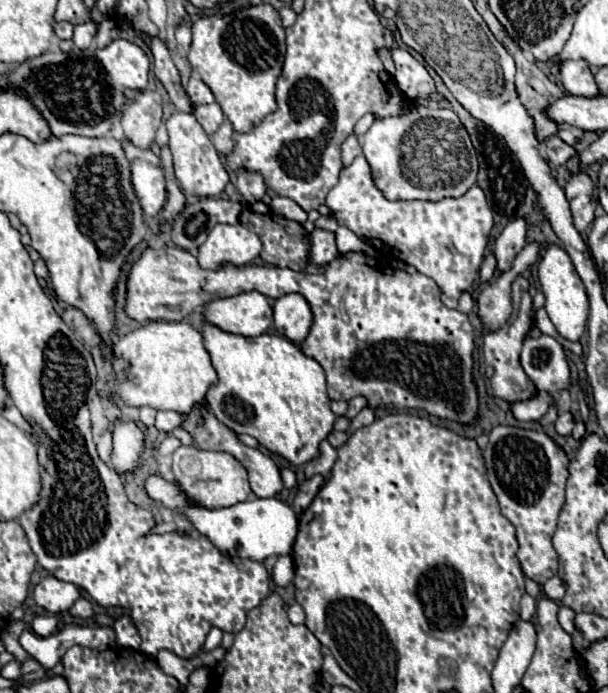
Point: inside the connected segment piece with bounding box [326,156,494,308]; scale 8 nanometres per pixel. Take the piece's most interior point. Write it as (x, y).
(446, 240)

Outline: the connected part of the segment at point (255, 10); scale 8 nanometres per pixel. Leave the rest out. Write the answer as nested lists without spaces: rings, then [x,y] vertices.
[[[258,4],[238,12],[234,18],[206,16],[192,24],[192,36],[194,40],[188,52],[192,70],[212,90],[224,116],[232,122],[232,130],[238,134],[250,132],[264,116],[276,110],[274,88],[286,54],[284,28],[278,12],[268,4]]]

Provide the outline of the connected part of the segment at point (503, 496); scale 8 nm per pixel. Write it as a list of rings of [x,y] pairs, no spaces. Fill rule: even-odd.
[[[494,426],[484,448],[488,480],[500,502],[502,514],[514,524],[520,542],[518,558],[522,570],[536,584],[544,584],[558,574],[558,554],[552,546],[558,514],[564,506],[564,486],[568,478],[568,454],[546,434],[516,426]]]

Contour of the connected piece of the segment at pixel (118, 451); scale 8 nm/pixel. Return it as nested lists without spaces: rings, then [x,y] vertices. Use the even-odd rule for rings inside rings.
[[[132,420],[116,422],[114,452],[112,452],[110,466],[116,472],[134,470],[138,466],[138,458],[142,454],[142,444],[144,444],[144,434]]]

